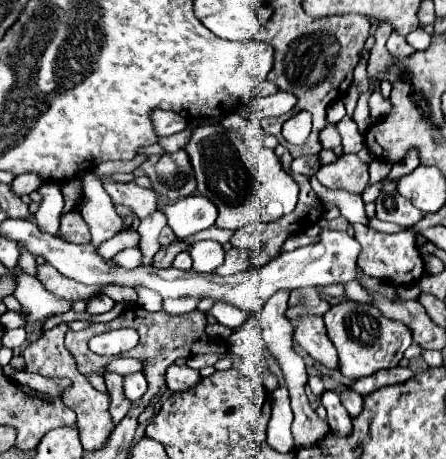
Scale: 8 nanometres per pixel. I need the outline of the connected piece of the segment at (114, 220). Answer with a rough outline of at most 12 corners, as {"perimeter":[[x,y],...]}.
{"perimeter":[[86,174],[80,214],[92,244],[112,238],[124,222],[96,174]]}

